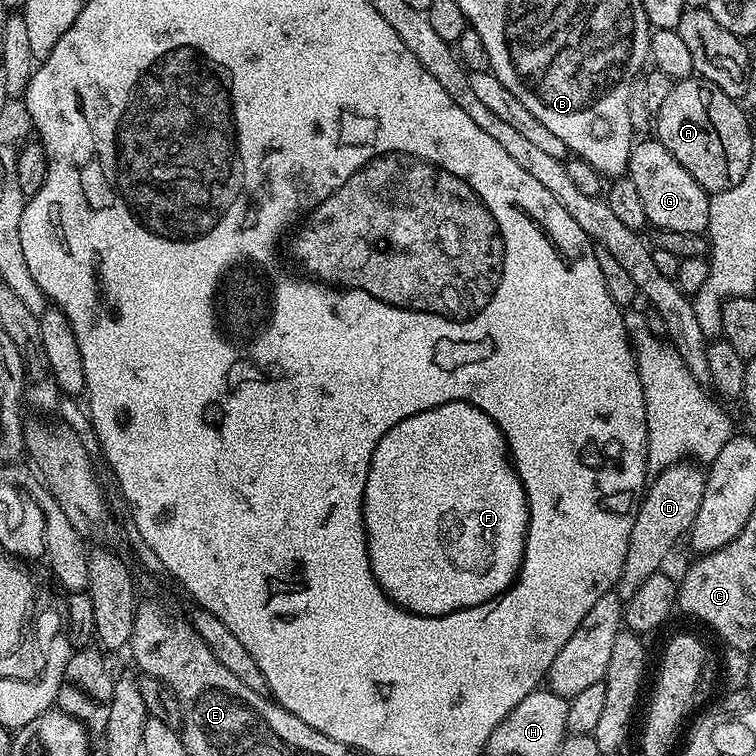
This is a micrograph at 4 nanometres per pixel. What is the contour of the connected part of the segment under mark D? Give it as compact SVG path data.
M692 462L671 464L666 470L657 472L651 477L641 499L638 514L634 518L634 526L630 530L626 562L622 566L618 585L621 600L627 602L634 594L634 590L638 590L638 586L642 586L646 578L650 578L650 574L659 572L665 567L664 559L671 554L676 539L691 529L698 514L698 506L702 506L705 479L705 469Z

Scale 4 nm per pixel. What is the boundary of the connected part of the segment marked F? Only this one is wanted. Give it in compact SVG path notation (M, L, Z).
M451 400L422 410L410 418L402 418L402 422L386 430L370 458L364 491L364 532L368 535L368 557L374 578L389 600L408 612L416 612L420 616L445 616L463 608L486 604L501 596L512 587L524 560L524 543L528 537L528 499L512 457L508 455L508 443L505 442L500 427L481 408L475 408L465 400Z

